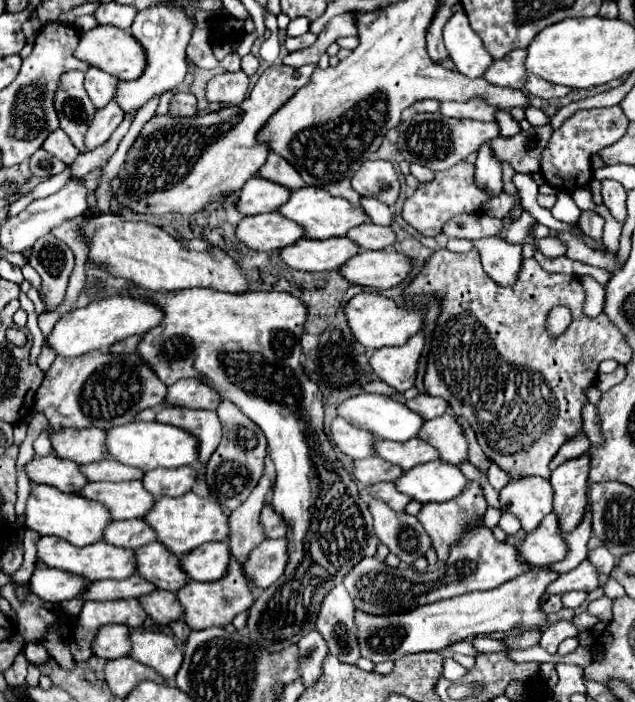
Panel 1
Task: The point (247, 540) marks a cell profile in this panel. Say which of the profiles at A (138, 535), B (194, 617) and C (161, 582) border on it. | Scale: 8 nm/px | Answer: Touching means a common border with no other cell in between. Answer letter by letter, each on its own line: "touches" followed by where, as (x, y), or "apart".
A: apart
B: touches (237, 558)
C: apart

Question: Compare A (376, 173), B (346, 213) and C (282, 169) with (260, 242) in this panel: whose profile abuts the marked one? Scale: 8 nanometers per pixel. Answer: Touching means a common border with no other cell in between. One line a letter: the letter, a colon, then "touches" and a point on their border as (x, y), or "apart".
A: apart
B: touches (292, 221)
C: apart

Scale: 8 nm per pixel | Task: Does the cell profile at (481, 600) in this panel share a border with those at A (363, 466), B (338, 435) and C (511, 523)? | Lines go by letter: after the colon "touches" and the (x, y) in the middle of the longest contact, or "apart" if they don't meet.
A: apart
B: apart
C: apart

